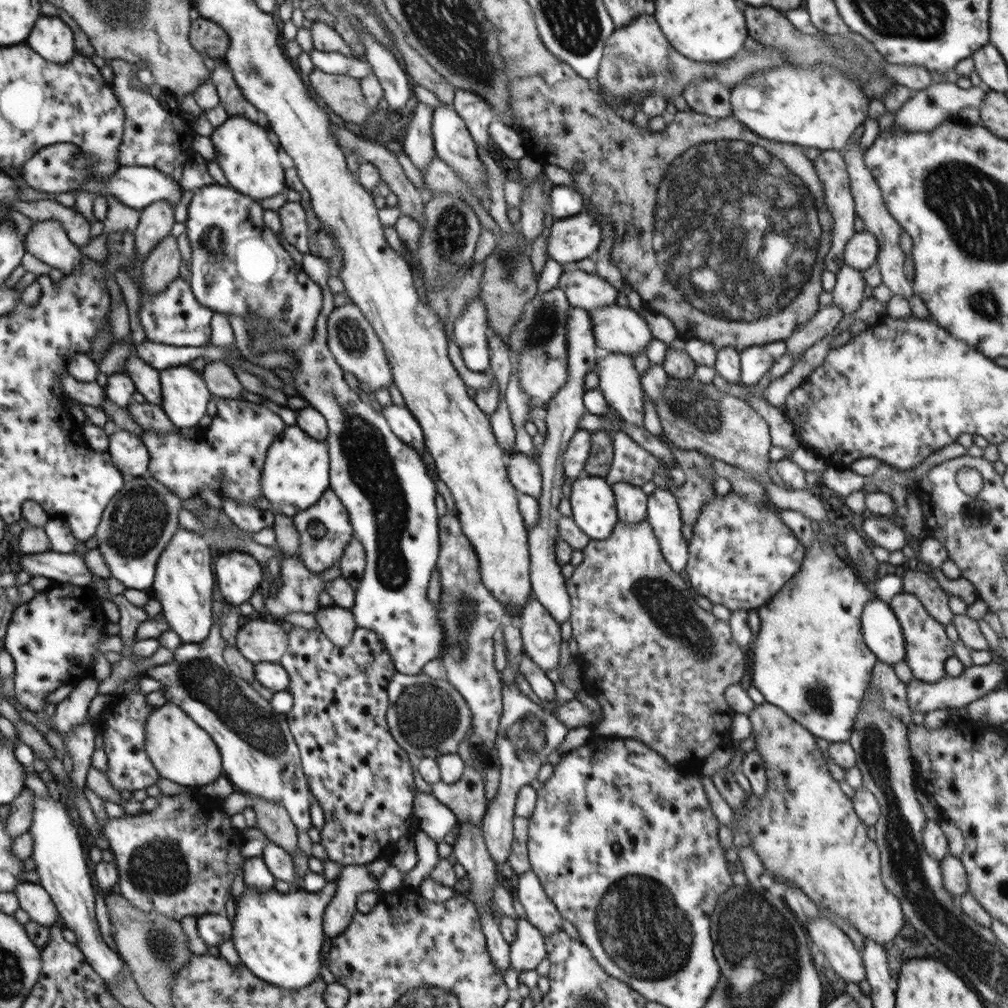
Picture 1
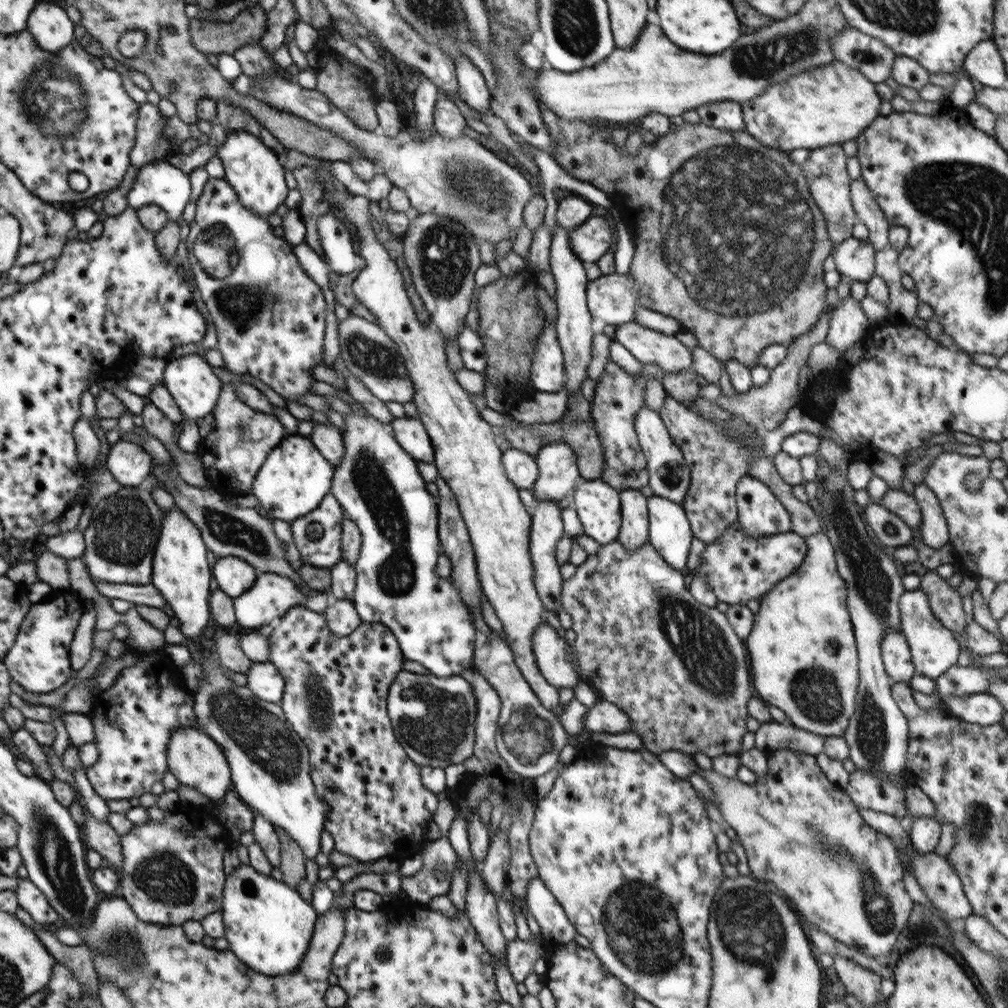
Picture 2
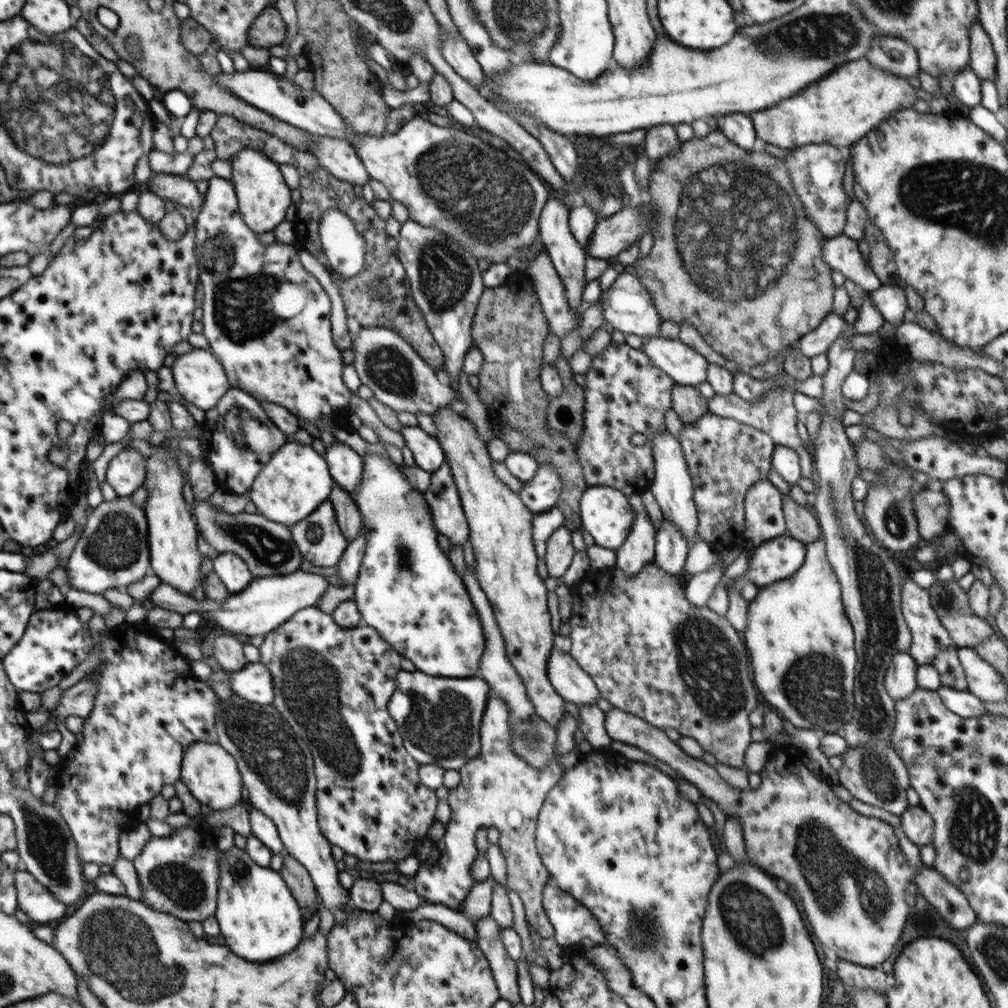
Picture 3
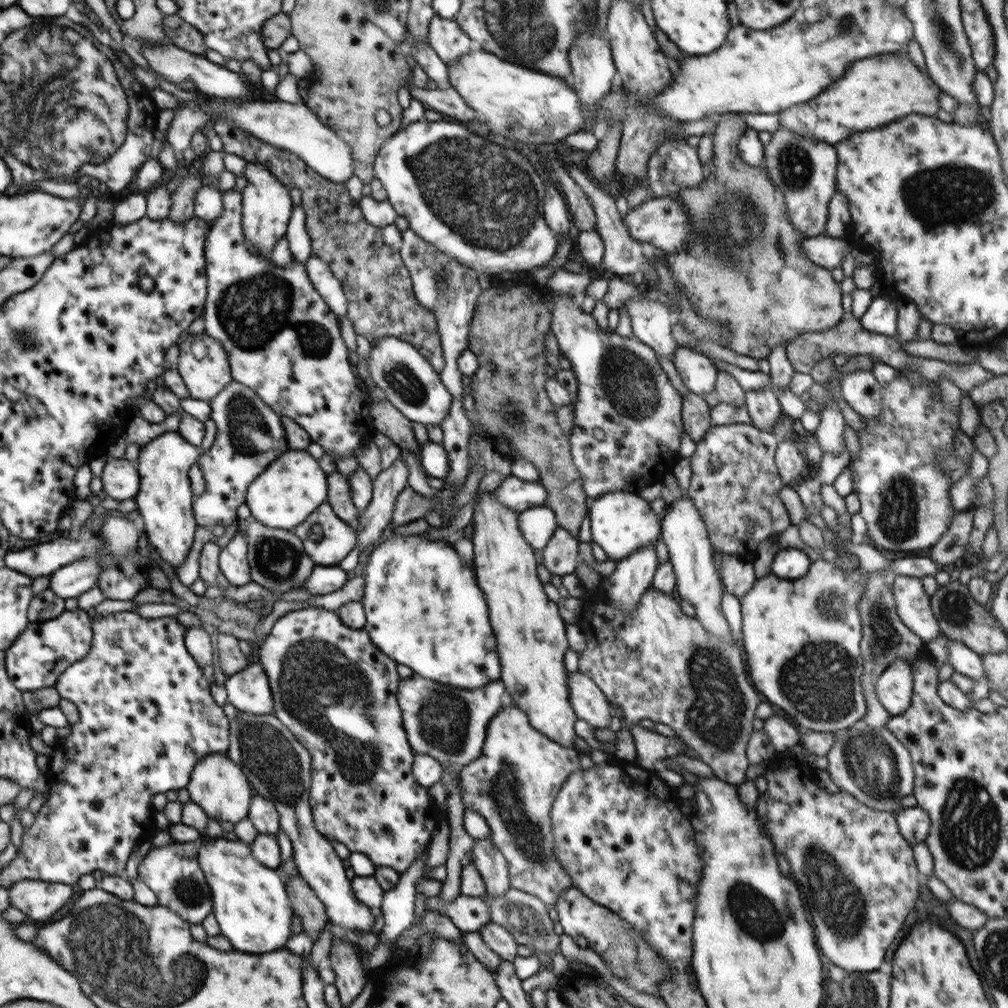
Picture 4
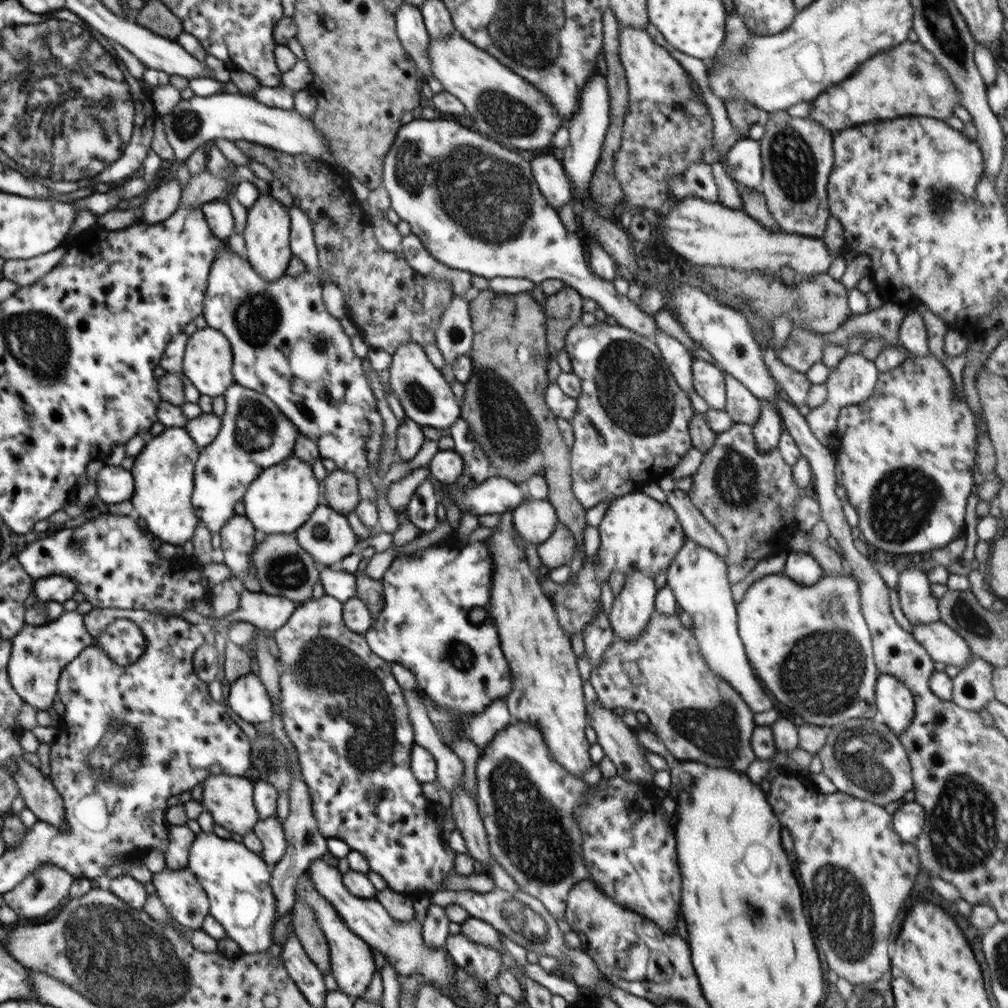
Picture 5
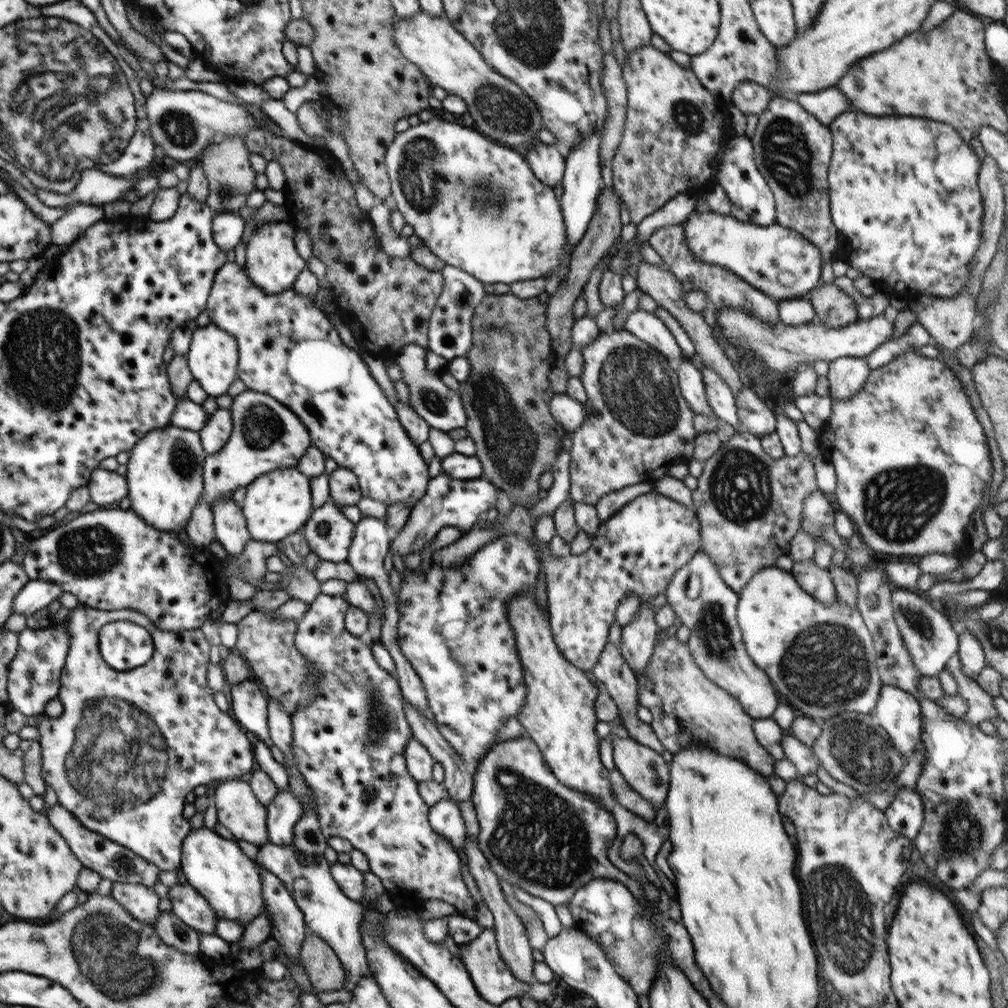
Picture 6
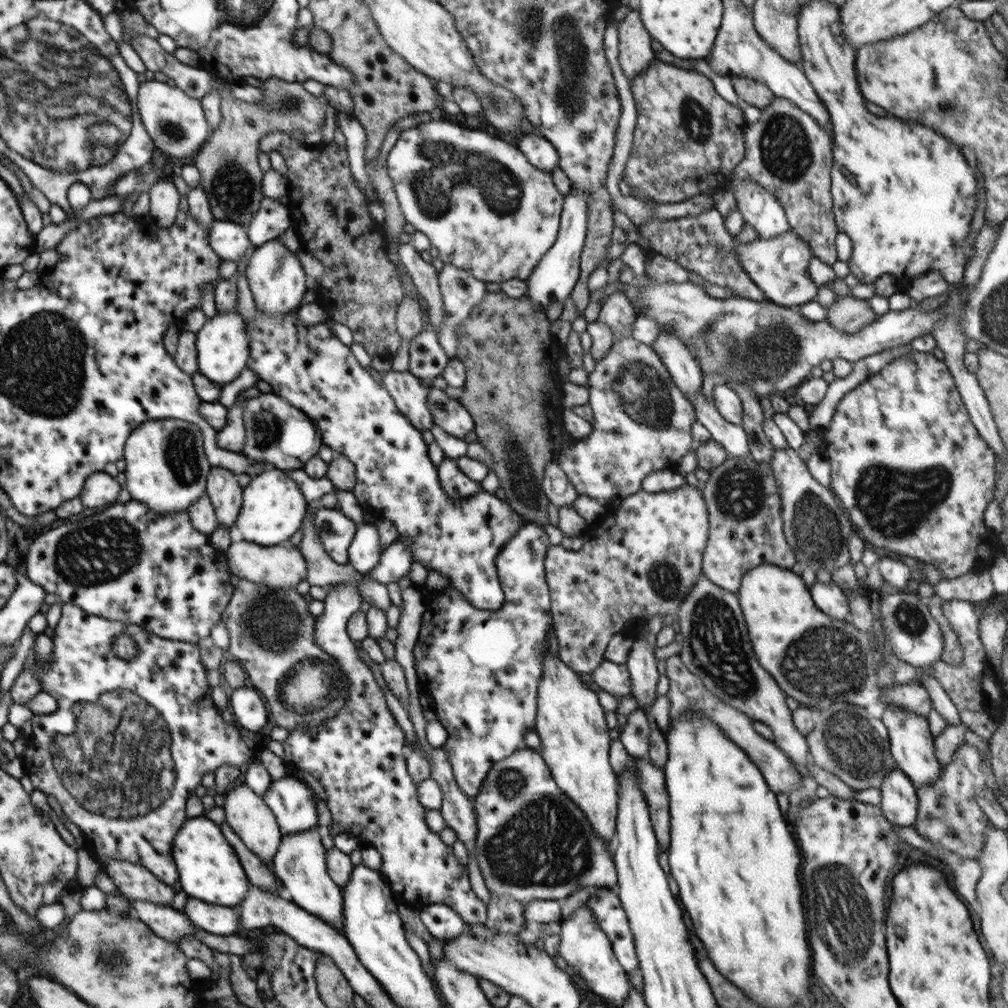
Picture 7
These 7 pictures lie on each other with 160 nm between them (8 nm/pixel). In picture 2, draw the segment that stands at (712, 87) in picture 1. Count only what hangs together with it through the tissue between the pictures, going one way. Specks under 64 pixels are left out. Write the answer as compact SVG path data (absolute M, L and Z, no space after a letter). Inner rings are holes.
M722 101L710 105L700 106L696 112L700 116L700 123L724 131L744 131L743 110L739 103Z

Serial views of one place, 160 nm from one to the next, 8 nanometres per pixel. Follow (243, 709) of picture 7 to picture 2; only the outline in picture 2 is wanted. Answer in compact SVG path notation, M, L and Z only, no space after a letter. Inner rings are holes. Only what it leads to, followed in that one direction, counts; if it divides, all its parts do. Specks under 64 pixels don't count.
M270 661L252 663L252 667L246 674L248 689L250 689L259 700L269 703L280 702L284 690L284 678L278 669Z

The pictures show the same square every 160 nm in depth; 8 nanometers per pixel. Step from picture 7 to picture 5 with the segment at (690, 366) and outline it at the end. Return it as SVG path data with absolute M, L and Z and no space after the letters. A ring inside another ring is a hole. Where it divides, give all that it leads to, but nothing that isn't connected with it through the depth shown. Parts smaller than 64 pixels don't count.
M439 116L434 120L414 119L409 124L403 125L400 128L394 143L392 143L388 154L385 156L383 164L383 186L388 192L391 210L397 212L397 215L402 221L408 222L411 233L415 234L423 242L425 249L436 258L436 260L447 264L450 268L476 274L476 276L483 276L488 281L497 276L504 278L527 278L534 284L539 284L543 280L548 279L564 281L570 293L576 294L579 298L584 297L594 300L597 306L600 307L607 316L613 316L613 318L616 319L618 326L628 328L646 339L655 339L657 331L656 321L653 321L652 316L638 309L633 302L630 302L627 296L620 296L616 292L613 283L593 273L586 258L586 240L581 240L576 235L576 232L566 231L560 219L560 215L558 215L559 211L554 210L552 205L546 202L546 198L541 195L541 191L531 171L531 162L522 158L522 156L518 155L511 147L503 146L497 141L484 136L482 133L472 132L472 130L460 124L456 124L456 122L444 120L444 116Z

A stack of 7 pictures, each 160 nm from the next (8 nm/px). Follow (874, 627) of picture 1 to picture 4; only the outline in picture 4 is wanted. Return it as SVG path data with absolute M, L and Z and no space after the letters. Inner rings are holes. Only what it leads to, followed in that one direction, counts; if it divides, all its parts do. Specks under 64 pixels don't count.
M896 659L878 678L876 696L891 716L900 716L911 705L914 677L912 667L903 659Z

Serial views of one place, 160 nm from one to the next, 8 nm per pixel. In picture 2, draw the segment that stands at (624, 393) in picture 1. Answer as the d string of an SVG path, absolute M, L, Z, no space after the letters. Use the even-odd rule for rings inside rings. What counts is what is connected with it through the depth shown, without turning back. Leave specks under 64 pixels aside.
M646 405L635 416L635 431L647 460L649 486L656 496L682 505L691 483L691 472L680 447L672 440L661 416Z

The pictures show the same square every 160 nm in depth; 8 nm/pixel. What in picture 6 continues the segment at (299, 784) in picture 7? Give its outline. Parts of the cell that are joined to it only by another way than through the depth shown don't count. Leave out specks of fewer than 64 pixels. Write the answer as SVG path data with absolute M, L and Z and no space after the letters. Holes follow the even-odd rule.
M288 787L278 790L277 795L267 806L267 833L269 842L277 845L287 845L293 842L295 826L304 813L301 800L293 795Z

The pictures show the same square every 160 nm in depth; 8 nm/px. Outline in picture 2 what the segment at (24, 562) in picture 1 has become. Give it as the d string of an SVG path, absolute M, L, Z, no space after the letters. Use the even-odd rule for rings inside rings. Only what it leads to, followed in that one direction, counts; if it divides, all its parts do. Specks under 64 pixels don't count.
M92 581L102 596L108 599L122 599L136 605L147 605L162 609L166 600L151 583L146 585L112 584L104 581Z

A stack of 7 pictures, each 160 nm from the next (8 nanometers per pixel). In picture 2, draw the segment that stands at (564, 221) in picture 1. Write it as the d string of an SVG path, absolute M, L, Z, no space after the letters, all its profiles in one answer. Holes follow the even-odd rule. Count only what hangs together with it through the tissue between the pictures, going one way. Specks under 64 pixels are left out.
M591 215L578 228L569 231L575 255L585 264L596 263L616 243L616 231L604 217Z

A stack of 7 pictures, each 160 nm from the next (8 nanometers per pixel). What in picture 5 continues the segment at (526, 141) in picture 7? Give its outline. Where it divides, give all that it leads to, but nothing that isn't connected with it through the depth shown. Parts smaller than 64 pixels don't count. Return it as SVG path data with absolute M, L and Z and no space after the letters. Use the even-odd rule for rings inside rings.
M536 154L531 160L531 171L541 195L554 210L561 210L573 200L573 191L563 164L553 154Z

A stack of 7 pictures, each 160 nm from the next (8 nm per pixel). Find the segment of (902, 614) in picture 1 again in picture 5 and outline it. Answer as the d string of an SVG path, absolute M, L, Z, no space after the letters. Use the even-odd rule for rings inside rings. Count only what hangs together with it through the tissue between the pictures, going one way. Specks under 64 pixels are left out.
M918 568L903 569L897 577L900 606L911 624L927 625L940 620L938 599L931 595L930 582Z

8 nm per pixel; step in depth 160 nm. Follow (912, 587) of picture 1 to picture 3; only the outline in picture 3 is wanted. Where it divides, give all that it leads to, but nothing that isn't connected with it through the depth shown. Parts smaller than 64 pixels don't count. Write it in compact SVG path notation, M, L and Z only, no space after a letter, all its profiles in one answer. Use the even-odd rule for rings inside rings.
M956 579L952 581L936 580L928 591L932 608L935 609L936 615L949 632L950 638L957 648L975 648L987 640L989 636L998 633L991 620L984 620L984 618L974 614L969 606L967 592L959 586L959 582Z

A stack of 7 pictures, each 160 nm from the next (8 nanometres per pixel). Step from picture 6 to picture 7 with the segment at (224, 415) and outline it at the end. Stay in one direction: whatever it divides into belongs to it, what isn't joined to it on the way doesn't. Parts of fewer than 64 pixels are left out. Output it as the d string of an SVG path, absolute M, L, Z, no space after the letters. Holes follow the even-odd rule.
M240 393L235 403L228 408L226 426L217 431L217 443L220 448L240 453L246 442L246 429L243 419L245 401L248 398Z

